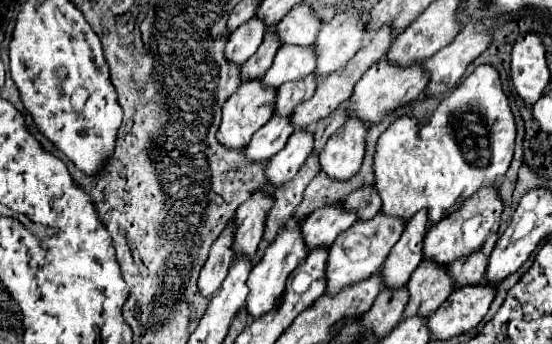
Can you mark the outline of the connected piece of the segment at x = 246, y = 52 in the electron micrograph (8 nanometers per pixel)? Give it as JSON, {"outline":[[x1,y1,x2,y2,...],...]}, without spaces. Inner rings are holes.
{"outline":[[252,17,250,21,240,25,230,35,230,39,224,47,224,57,236,65,246,63,250,59,250,55,254,55,256,49,260,47,264,31,266,31,264,23,260,23,260,19,256,19,256,17]]}

